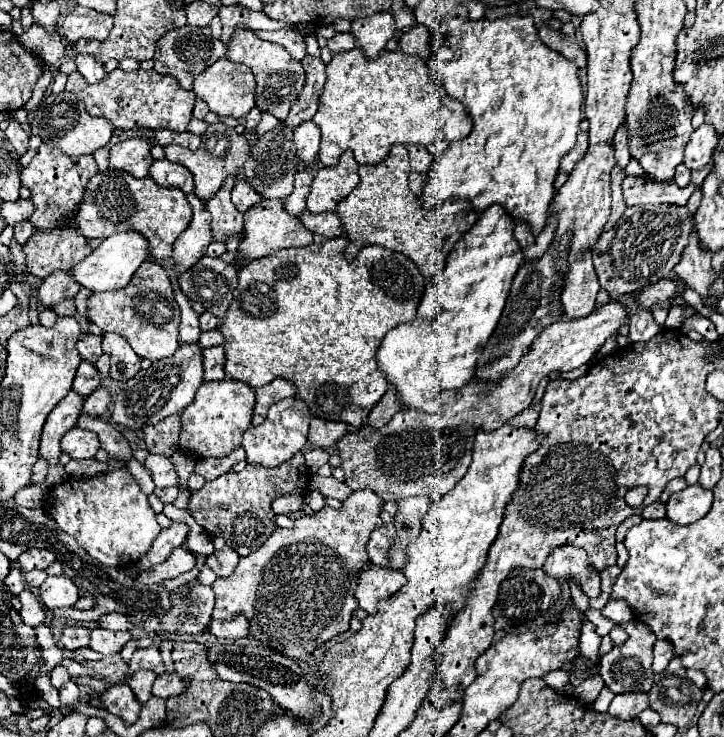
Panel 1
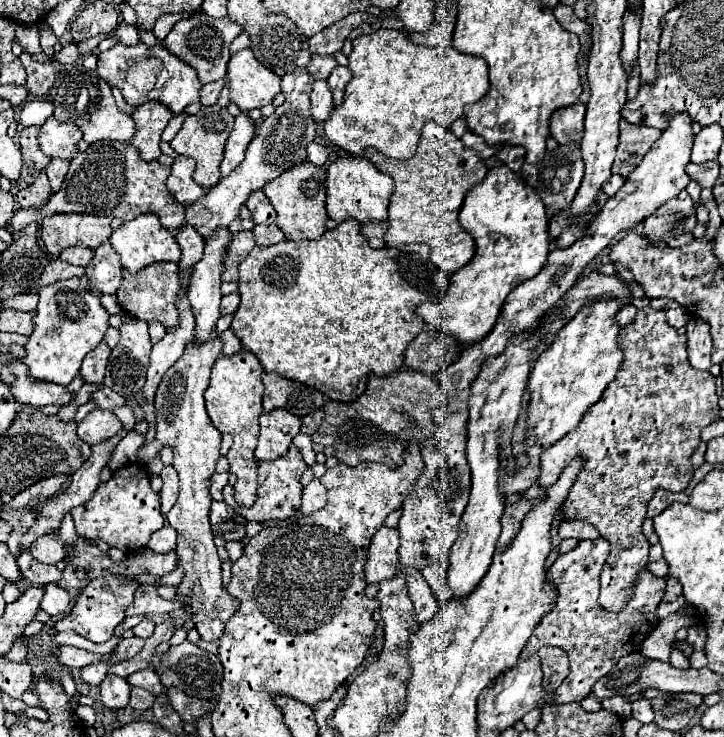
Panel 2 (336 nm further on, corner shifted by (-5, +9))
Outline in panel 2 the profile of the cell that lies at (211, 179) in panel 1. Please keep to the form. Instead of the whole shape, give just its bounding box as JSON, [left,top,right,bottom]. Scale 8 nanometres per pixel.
[170,105,234,189]

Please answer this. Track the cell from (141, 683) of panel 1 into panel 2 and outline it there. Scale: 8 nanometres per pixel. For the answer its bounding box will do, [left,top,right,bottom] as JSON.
[130,687,156,709]

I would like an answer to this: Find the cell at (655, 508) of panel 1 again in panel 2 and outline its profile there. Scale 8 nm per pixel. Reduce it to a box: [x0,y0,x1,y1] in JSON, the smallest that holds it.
[648,489,688,517]

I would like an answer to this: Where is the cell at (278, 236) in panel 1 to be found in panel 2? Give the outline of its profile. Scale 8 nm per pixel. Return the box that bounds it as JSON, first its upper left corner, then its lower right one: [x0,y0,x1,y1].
[264,161,326,241]

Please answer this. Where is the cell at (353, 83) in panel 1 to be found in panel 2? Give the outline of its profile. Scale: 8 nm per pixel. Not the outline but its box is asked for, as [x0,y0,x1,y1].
[324,29,490,159]

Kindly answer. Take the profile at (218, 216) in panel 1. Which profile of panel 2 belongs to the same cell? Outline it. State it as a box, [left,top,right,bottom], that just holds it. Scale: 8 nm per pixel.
[220,113,254,177]

